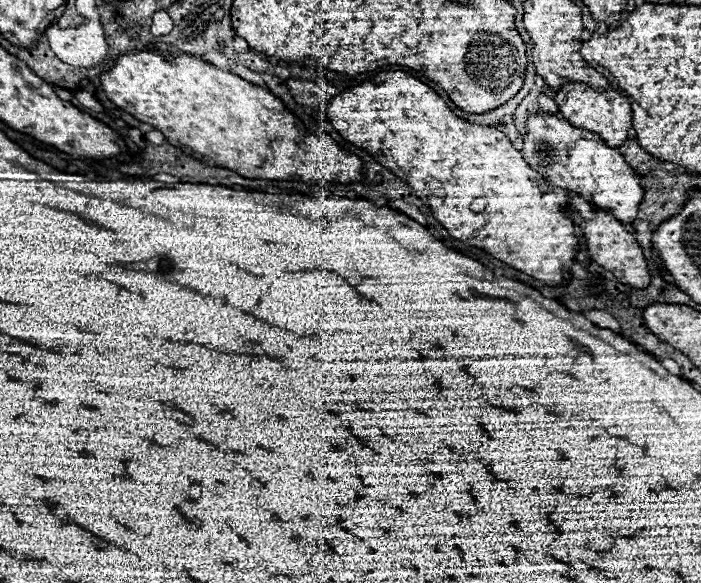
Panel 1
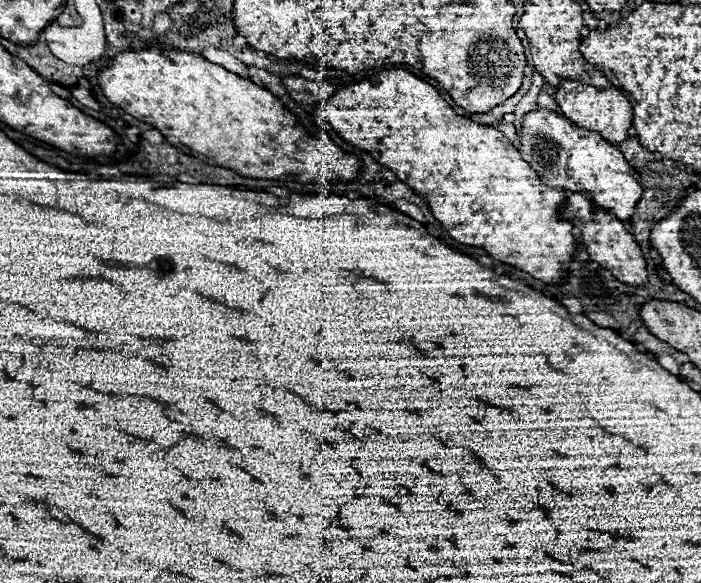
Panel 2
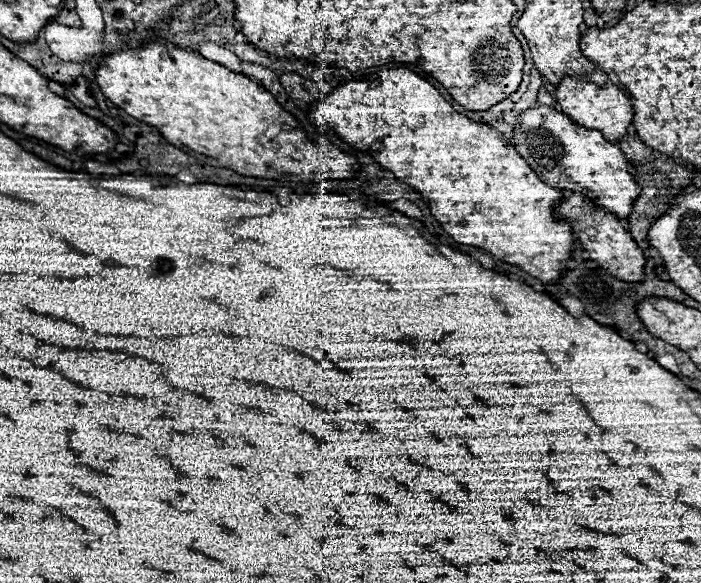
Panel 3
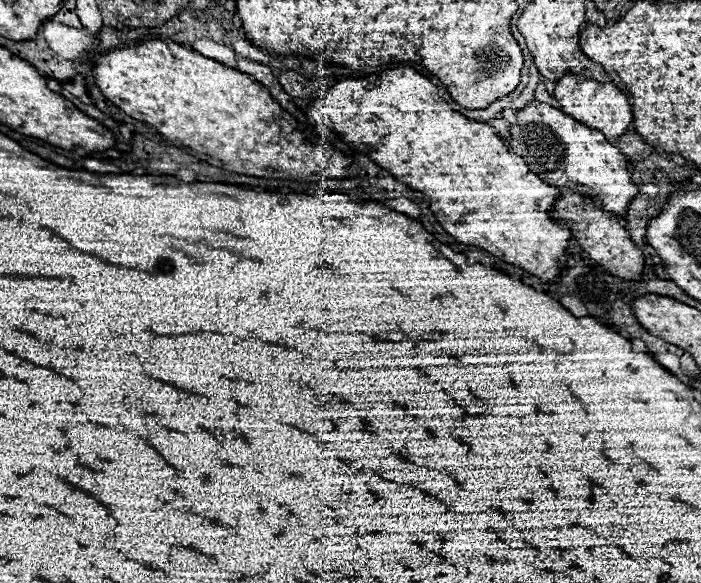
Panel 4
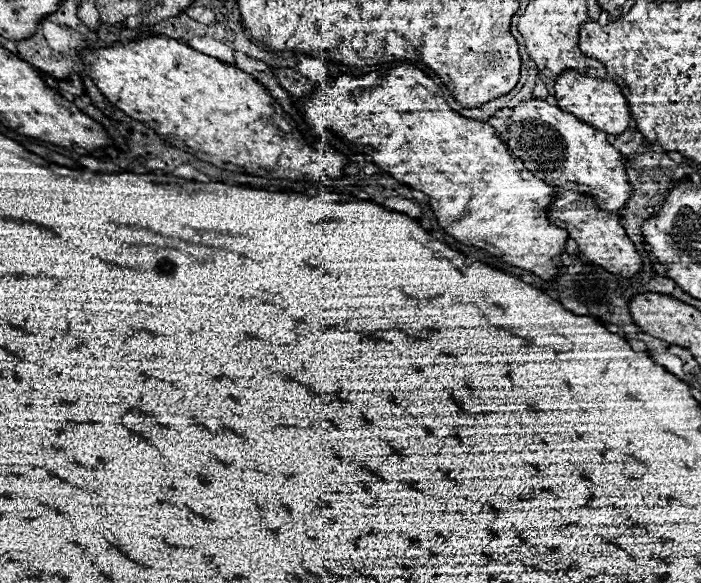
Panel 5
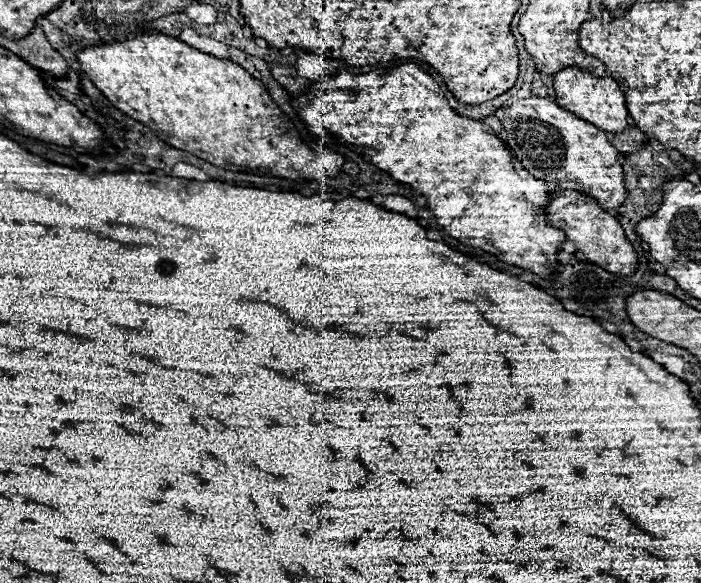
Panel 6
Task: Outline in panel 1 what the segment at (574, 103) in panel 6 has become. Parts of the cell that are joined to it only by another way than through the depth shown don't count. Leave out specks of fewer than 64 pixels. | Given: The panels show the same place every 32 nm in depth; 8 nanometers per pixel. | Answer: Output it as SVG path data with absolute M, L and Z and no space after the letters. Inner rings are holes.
M568 82L564 84L554 100L558 102L560 112L564 114L564 118L572 124L572 126L580 126L584 130L596 132L608 146L618 148L626 142L628 138L628 128L632 126L632 108L626 96L622 96L616 90L606 90L606 92L596 92L594 88L590 88L588 84L580 84L580 82Z

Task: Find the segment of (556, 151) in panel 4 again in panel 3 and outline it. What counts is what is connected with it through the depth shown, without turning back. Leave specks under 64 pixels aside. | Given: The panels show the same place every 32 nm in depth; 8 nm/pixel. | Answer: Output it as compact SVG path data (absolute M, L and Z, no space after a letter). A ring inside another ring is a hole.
M536 104L534 108L524 110L518 120L510 142L542 182L560 190L568 188L582 192L586 198L594 200L596 206L602 206L618 218L630 214L632 204L640 194L640 186L636 186L630 176L628 160L618 146L604 140L600 132L576 124L572 118L550 106Z

